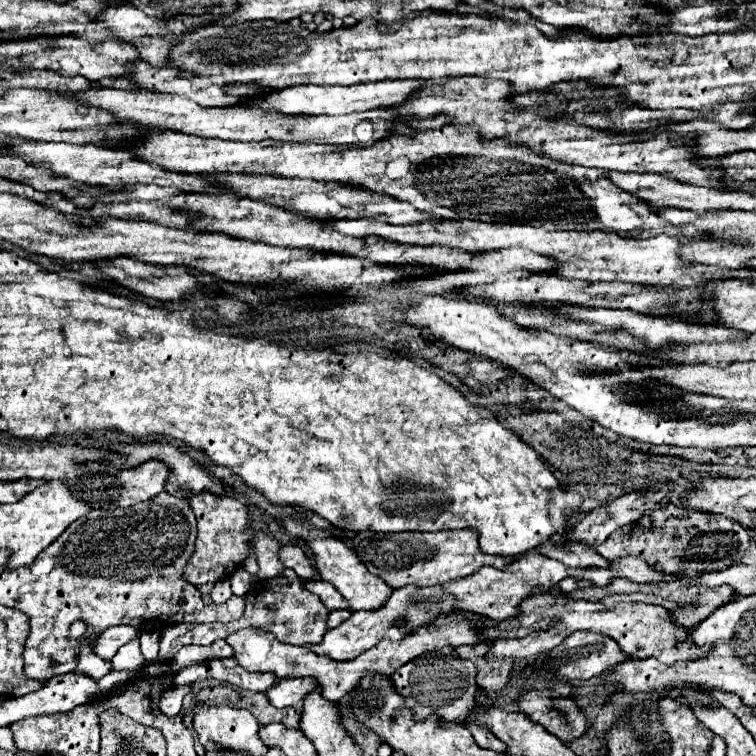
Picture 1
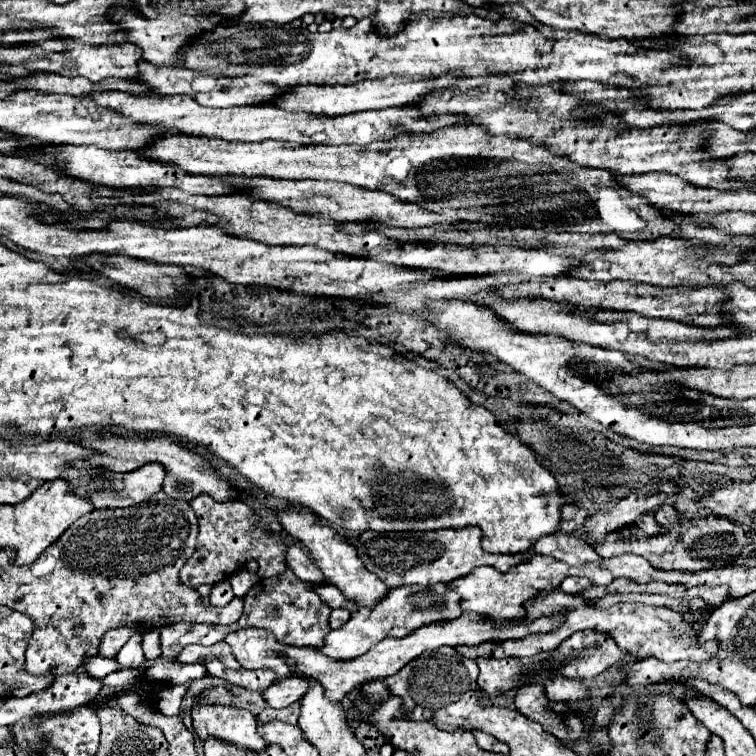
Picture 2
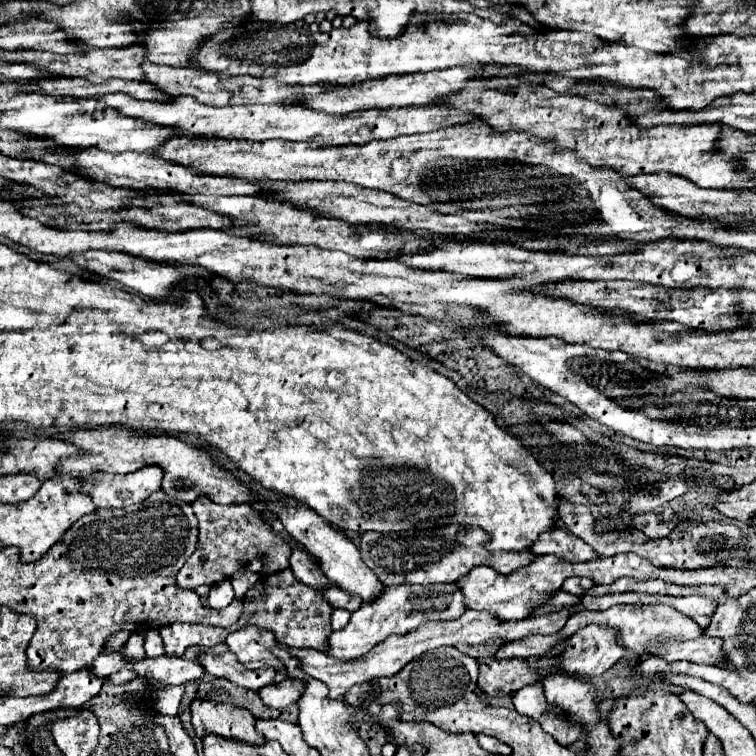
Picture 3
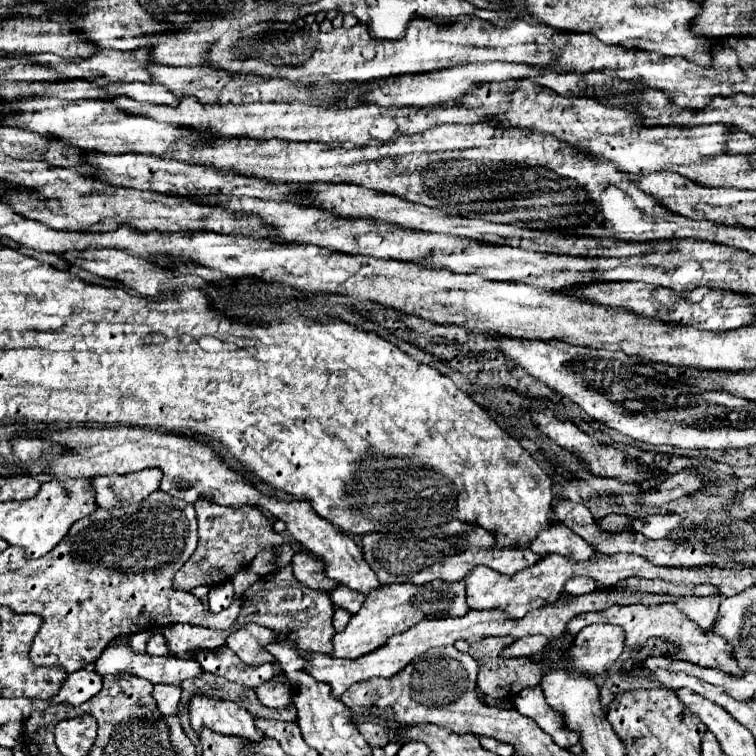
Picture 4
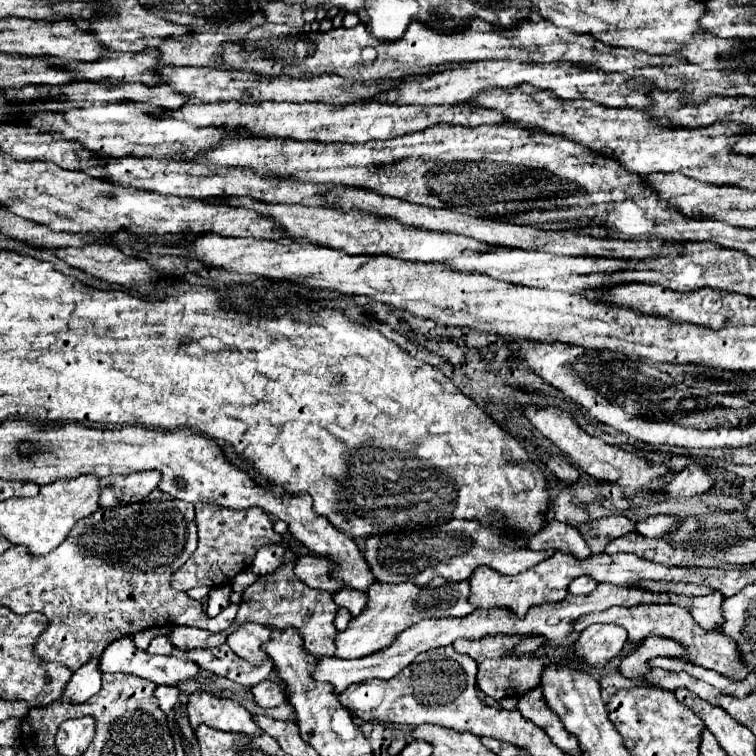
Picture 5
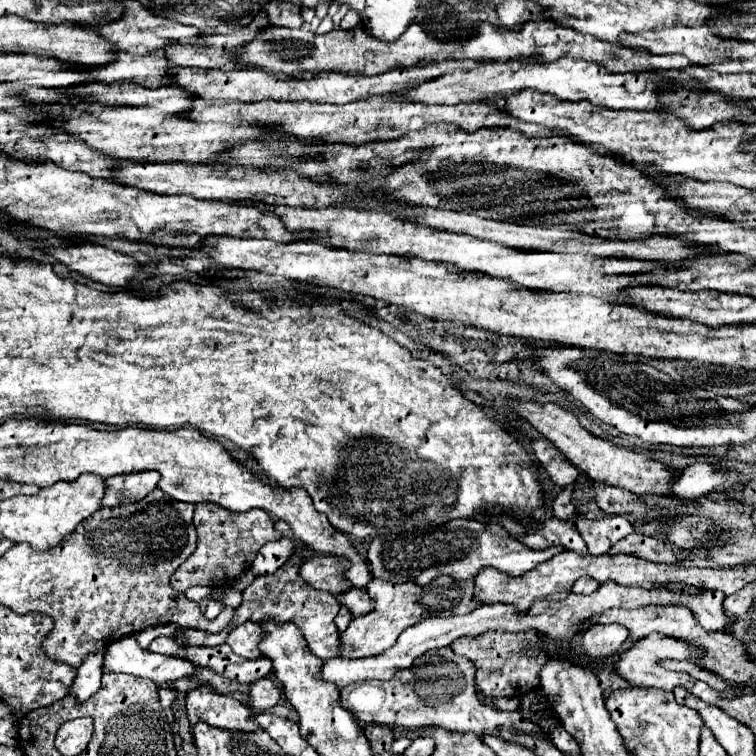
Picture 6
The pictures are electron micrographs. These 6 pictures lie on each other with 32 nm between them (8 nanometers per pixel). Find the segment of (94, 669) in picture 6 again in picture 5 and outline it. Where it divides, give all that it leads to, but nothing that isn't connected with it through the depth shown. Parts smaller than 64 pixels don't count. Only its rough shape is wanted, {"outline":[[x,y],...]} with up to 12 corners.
{"outline":[[98,660],[76,670],[62,698],[82,704],[100,688]]}

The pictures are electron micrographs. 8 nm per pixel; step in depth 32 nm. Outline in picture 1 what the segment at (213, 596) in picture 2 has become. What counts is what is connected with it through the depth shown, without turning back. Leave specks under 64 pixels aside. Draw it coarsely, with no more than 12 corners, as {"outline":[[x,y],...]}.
{"outline":[[228,578],[214,584],[214,602],[226,602],[232,596]]}

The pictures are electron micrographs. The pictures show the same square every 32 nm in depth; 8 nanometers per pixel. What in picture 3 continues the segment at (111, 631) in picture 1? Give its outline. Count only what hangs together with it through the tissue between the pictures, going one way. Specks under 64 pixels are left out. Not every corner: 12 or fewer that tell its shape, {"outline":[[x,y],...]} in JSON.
{"outline":[[124,630],[104,642],[102,652],[118,652],[128,642],[132,632]]}

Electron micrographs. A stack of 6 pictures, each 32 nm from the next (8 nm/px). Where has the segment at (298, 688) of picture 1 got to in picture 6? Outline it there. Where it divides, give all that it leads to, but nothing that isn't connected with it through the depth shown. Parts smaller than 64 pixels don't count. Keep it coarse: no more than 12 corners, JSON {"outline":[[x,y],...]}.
{"outline":[[270,678],[250,686],[250,702],[258,710],[272,708],[282,692]]}

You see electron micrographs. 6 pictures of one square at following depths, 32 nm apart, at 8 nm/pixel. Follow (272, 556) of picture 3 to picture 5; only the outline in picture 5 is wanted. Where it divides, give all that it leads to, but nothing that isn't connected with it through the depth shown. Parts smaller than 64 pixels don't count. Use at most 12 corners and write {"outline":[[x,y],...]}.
{"outline":[[196,504],[198,548],[172,588],[232,584],[266,544],[260,508]]}

